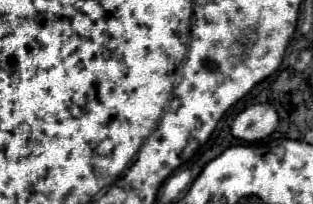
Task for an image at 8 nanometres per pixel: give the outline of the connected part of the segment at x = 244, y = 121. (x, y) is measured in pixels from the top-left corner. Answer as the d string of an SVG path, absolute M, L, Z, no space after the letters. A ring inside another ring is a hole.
M254 104L240 112L232 122L232 134L244 142L268 138L278 126L278 114L270 104Z

